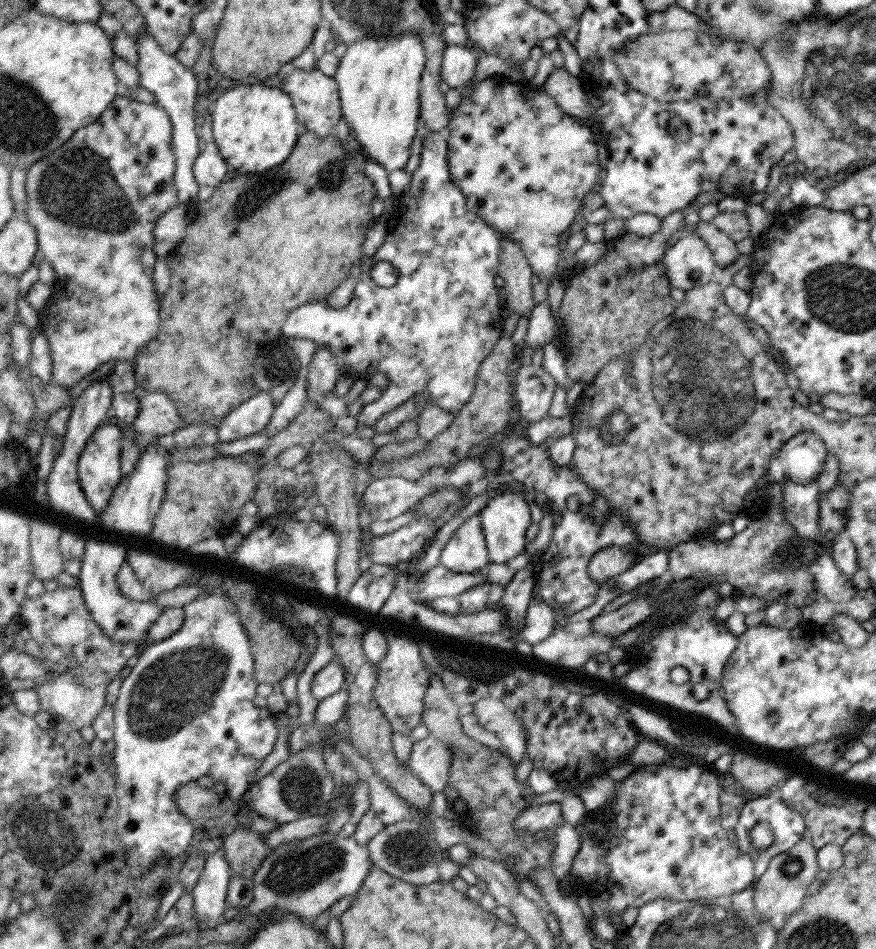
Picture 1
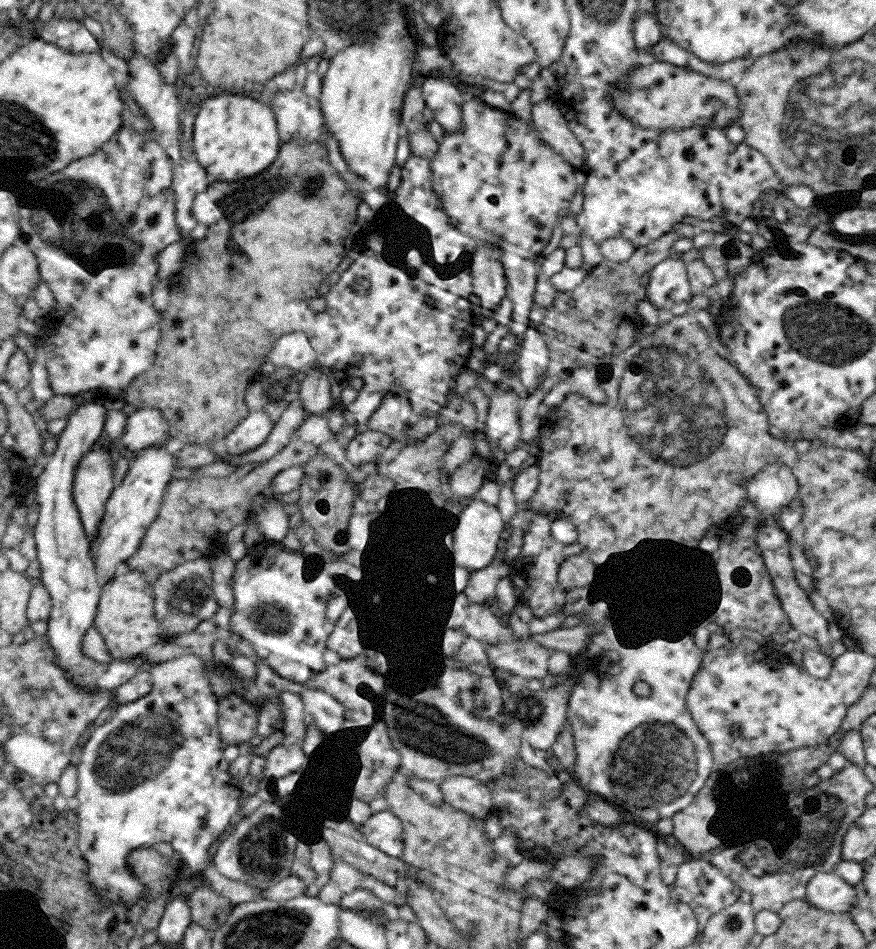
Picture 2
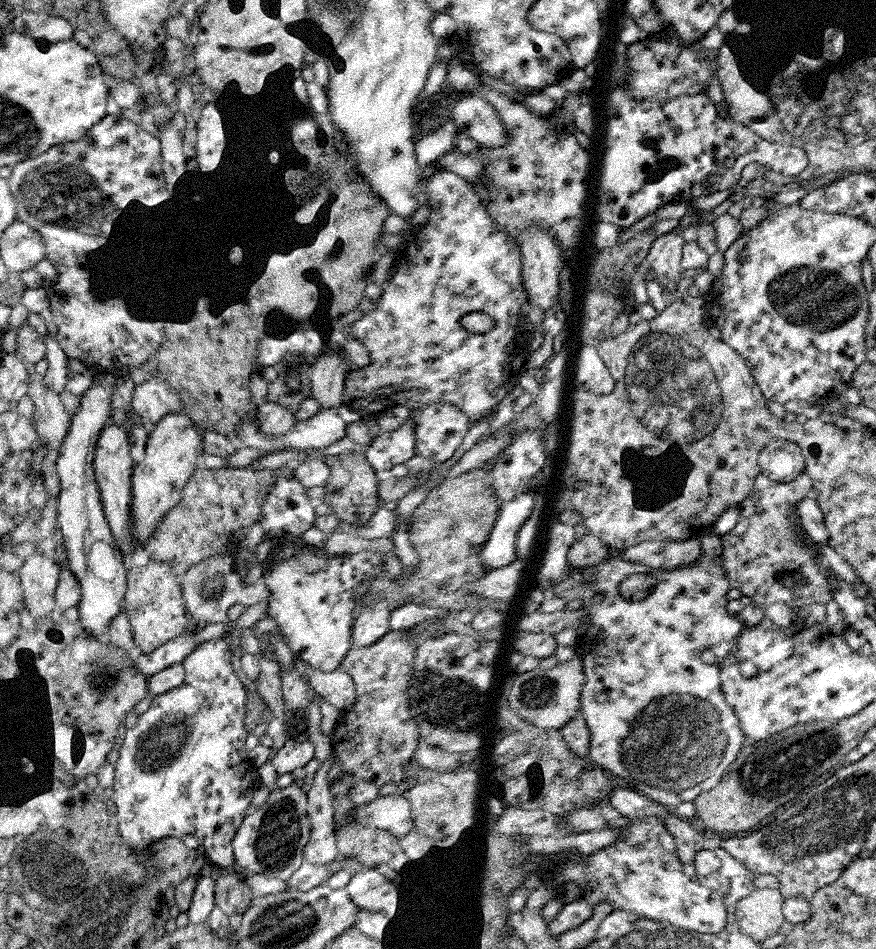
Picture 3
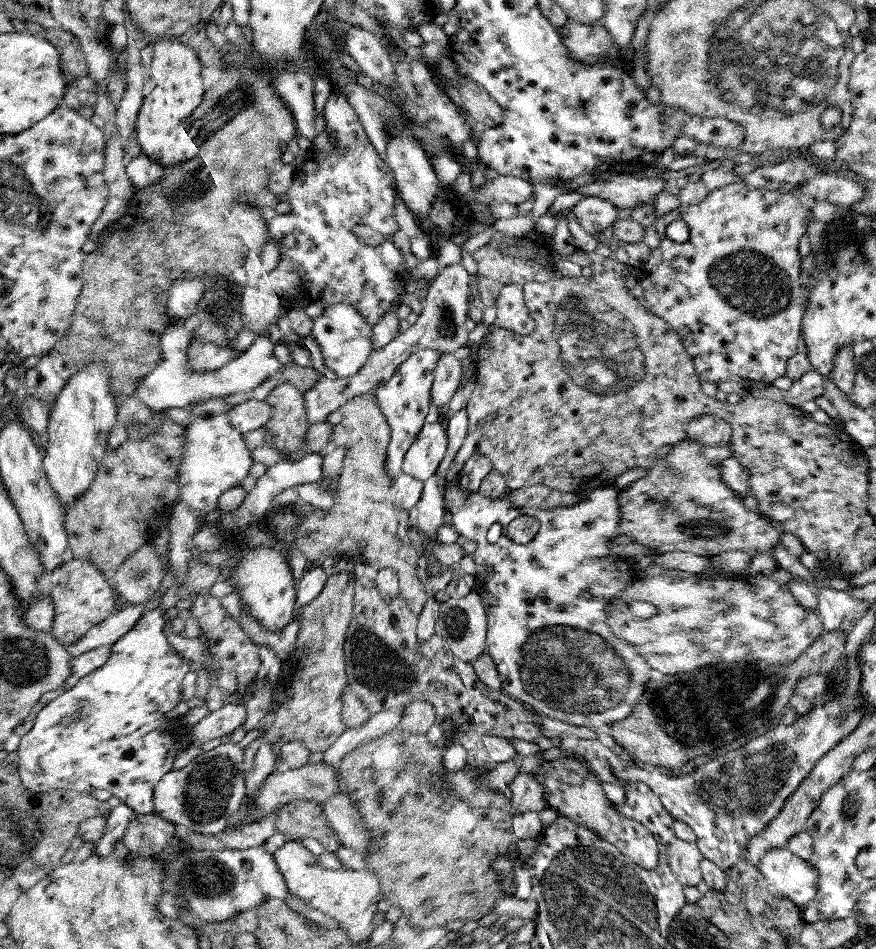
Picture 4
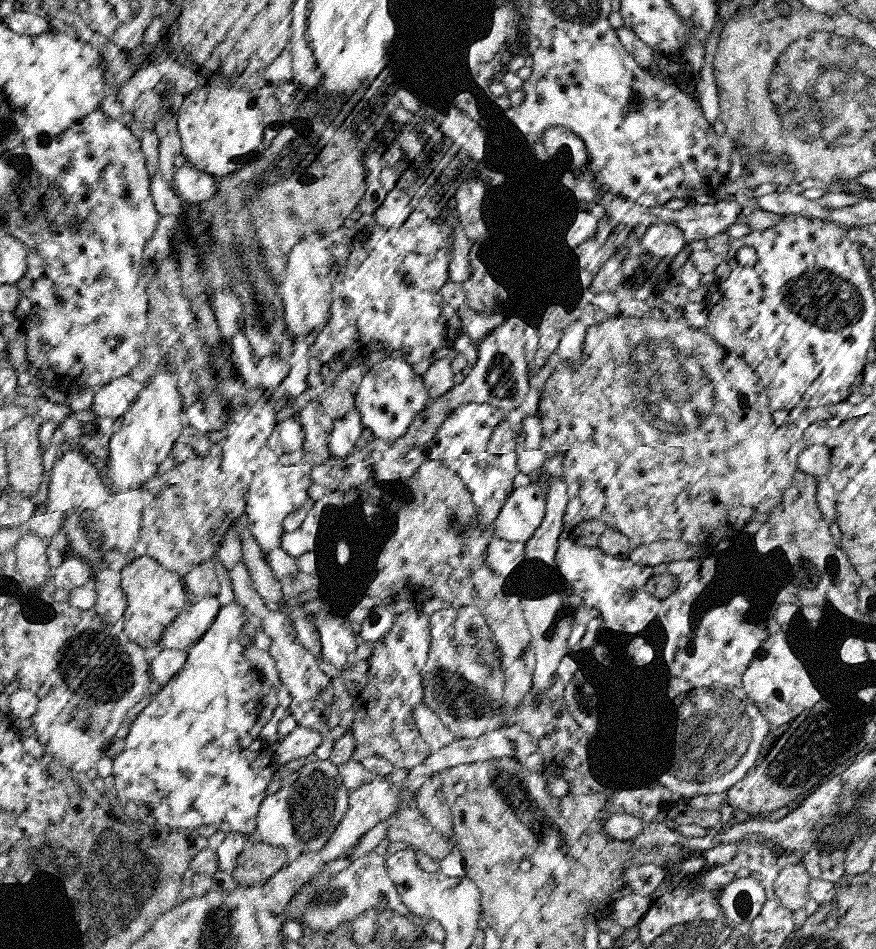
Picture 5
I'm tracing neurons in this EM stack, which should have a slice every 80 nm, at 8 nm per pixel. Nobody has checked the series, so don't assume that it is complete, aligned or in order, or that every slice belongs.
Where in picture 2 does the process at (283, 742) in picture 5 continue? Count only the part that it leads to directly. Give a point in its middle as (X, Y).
(285, 759)

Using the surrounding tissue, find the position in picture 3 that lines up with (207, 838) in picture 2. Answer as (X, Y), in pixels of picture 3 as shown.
(226, 828)

